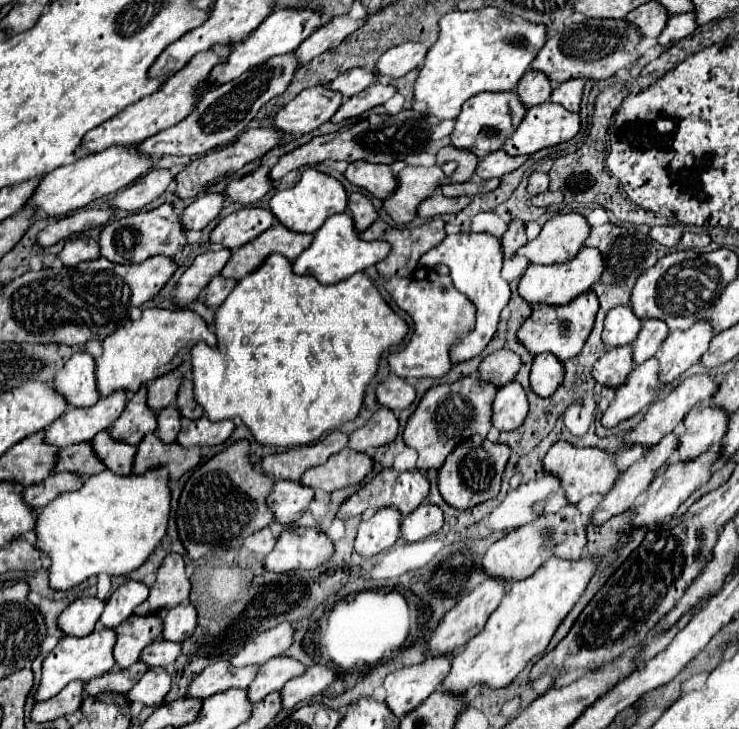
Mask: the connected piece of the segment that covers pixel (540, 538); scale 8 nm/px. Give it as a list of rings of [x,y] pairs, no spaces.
[[[565,505],[553,515],[541,515],[535,521],[503,535],[487,549],[481,561],[481,567],[487,573],[487,577],[499,577],[501,581],[507,581],[507,583],[519,581],[519,579],[531,577],[553,555],[569,561],[577,561],[581,557],[585,543],[587,543],[587,537],[585,537],[585,525],[583,525],[581,513],[577,511],[575,505]]]

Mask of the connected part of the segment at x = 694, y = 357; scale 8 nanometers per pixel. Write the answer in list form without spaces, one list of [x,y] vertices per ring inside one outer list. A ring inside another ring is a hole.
[[[707,321],[695,323],[687,331],[671,331],[657,351],[661,385],[673,383],[681,373],[699,361],[711,341],[711,327]]]

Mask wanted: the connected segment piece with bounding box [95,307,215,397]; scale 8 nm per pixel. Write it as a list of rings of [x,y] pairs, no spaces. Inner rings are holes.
[[[145,309],[141,319],[131,321],[129,325],[119,327],[113,335],[103,341],[103,353],[95,359],[95,377],[97,391],[101,397],[107,397],[115,391],[135,393],[143,383],[149,383],[173,369],[177,369],[183,357],[199,341],[205,341],[209,347],[215,345],[215,335],[207,323],[189,309]]]

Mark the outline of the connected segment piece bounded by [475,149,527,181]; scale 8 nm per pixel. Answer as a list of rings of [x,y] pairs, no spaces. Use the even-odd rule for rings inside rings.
[[[501,149],[495,151],[495,153],[489,153],[487,157],[483,157],[479,163],[477,163],[477,169],[475,169],[475,177],[479,179],[493,179],[493,177],[503,177],[505,173],[511,173],[515,171],[517,167],[521,167],[523,163],[527,161],[525,155],[517,155],[517,157],[511,157],[507,153],[503,153]]]

